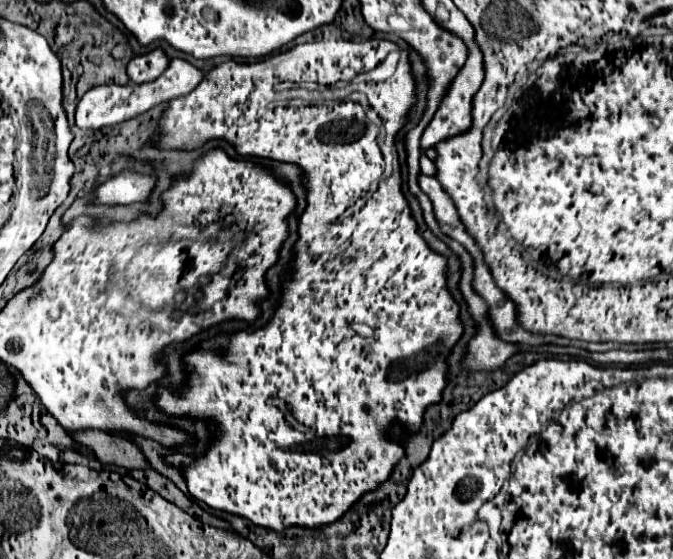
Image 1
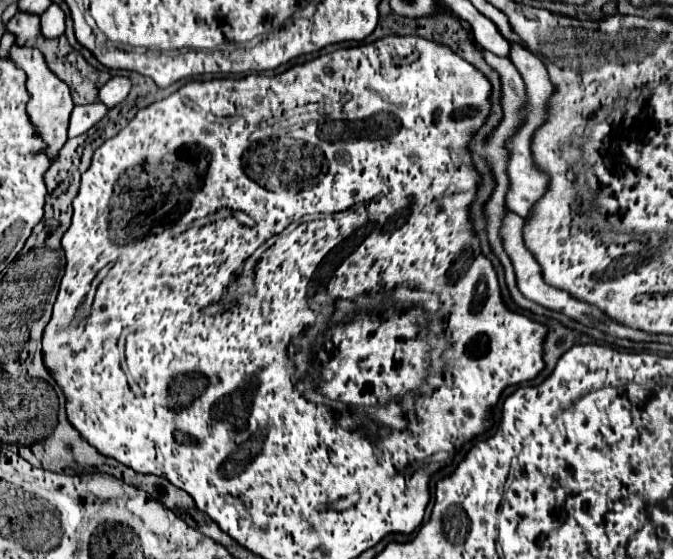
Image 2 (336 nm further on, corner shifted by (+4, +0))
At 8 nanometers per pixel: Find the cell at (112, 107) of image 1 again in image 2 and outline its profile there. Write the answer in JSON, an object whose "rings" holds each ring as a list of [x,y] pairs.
{"rings":[[[93,103],[93,105],[79,105],[73,109],[71,115],[71,125],[69,125],[69,137],[77,137],[85,131],[89,131],[101,117],[105,117],[109,109],[103,103]]]}

